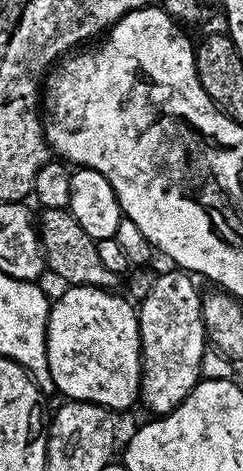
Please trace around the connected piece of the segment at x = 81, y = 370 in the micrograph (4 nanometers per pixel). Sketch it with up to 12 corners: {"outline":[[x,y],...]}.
{"outline":[[77,284],[47,319],[49,374],[68,401],[139,400],[139,314]]}

